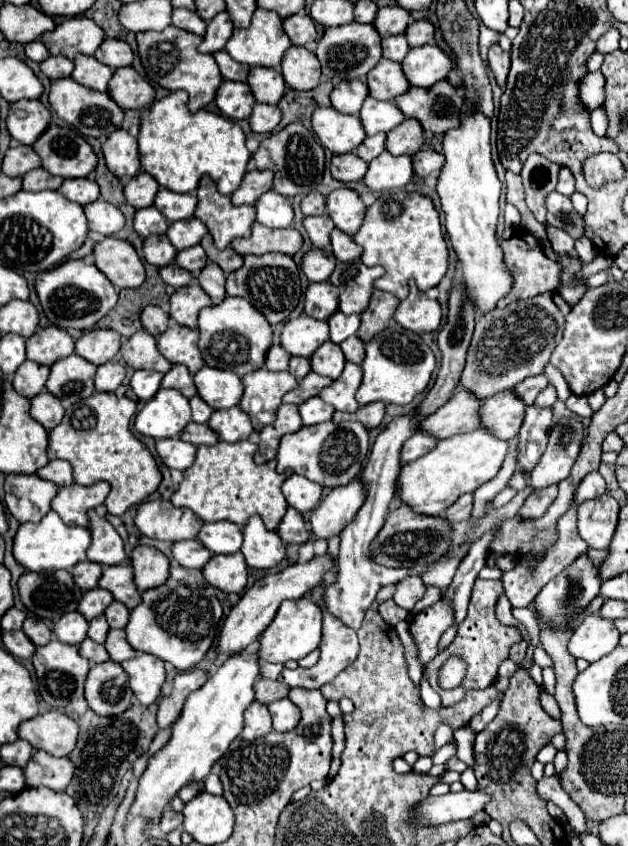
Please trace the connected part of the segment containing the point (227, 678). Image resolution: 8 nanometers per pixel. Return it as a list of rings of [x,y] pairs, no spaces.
[[[251,651],[245,659],[243,653],[231,655],[209,679],[207,683],[191,693],[185,701],[183,713],[173,727],[169,743],[149,759],[147,771],[139,779],[139,789],[135,803],[131,805],[129,821],[137,815],[147,817],[157,823],[163,807],[169,803],[177,791],[191,783],[205,779],[211,765],[227,751],[231,741],[243,731],[243,711],[255,699],[255,681],[259,679],[259,653]]]

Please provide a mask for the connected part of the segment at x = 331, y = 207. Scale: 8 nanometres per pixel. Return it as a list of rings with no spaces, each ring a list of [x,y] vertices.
[[[337,189],[327,197],[327,213],[331,215],[335,227],[347,235],[355,235],[365,219],[367,207],[359,193],[353,189]]]

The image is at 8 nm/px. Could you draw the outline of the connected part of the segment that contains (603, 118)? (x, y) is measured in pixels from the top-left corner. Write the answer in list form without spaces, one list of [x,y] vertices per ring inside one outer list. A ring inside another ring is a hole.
[[[597,107],[595,111],[591,111],[591,127],[595,133],[605,133],[609,127],[609,117],[605,107]]]

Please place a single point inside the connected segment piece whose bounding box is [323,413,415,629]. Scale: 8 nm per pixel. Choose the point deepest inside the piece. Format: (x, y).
(358, 579)

